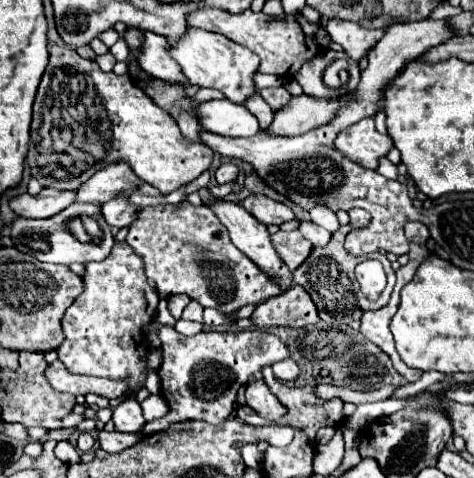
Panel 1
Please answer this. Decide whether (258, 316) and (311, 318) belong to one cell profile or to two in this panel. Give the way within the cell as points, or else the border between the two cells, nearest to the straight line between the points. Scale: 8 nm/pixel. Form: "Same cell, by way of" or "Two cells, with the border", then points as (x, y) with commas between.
Same cell, by way of (292, 323)

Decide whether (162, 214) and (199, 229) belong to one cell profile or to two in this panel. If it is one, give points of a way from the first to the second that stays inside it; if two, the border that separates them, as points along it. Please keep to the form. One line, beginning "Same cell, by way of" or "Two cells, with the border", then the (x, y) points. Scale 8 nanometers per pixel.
Same cell, by way of (176, 231)

